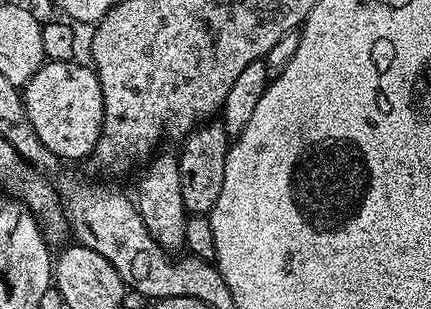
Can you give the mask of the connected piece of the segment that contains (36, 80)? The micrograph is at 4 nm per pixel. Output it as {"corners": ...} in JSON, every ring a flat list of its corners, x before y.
{"corners":[[45,61,40,71,33,76,27,86,23,87,24,107,30,116,30,124,34,124,34,132,42,140,50,152,54,152,61,160,67,158,84,158,96,149,96,141,100,133,104,131,104,101,102,100,102,88,100,77,91,65,79,66,79,61,50,62]]}

